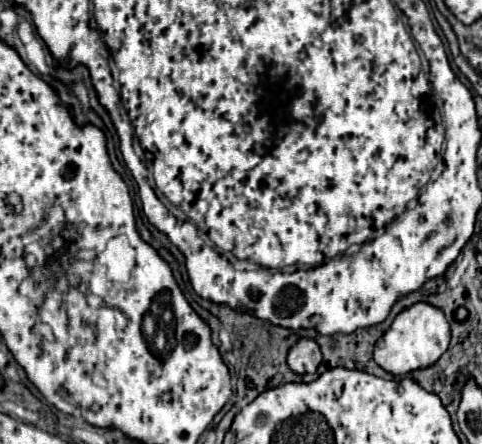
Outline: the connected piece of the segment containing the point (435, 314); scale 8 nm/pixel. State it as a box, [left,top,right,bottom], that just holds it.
[375,303,449,375]

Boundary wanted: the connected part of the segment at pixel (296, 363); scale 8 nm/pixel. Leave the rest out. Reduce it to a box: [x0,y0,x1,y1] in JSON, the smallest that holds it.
[287,339,323,375]

